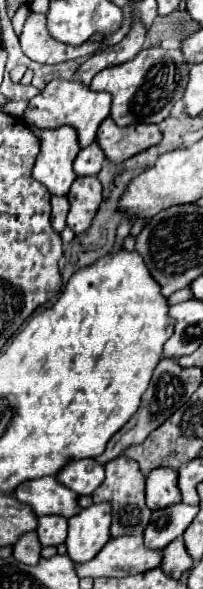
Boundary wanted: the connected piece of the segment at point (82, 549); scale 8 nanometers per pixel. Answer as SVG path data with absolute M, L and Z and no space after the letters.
M108 501L94 503L86 509L80 509L72 519L68 519L68 555L76 563L84 563L104 547L110 539L110 519L112 505Z

